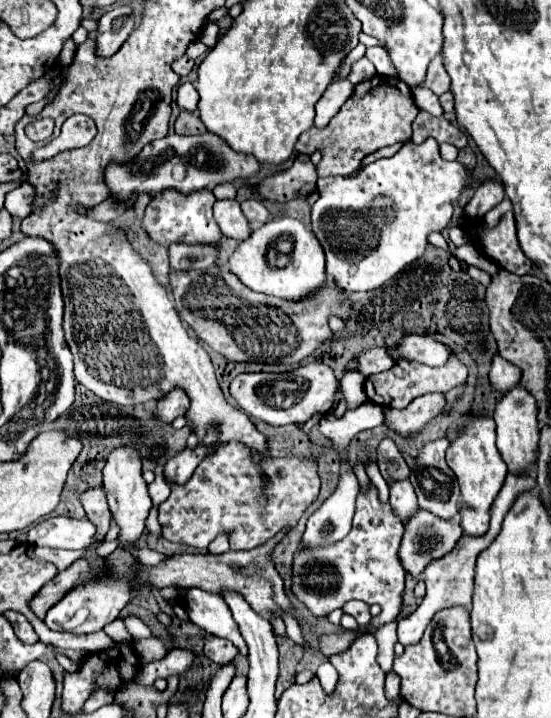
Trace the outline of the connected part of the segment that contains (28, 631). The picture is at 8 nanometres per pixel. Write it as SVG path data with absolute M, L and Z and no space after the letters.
M6 612L4 614L4 618L12 624L12 628L14 628L14 632L16 632L16 636L22 640L22 642L26 642L26 644L34 644L34 642L38 642L38 636L36 636L36 632L32 630L32 626L28 624L28 620L22 616L22 614L18 614L18 612Z

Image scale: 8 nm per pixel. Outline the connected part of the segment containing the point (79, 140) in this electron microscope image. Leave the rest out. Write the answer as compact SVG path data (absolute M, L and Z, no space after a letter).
M84 114L70 116L62 124L62 134L58 138L54 138L50 144L46 144L34 152L34 162L48 160L50 156L56 156L58 152L64 152L64 150L86 146L94 136L96 136L96 124L92 118L88 118Z

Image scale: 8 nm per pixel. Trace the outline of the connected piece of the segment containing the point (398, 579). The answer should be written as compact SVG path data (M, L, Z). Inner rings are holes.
M370 484L370 490L364 492L360 488L358 498L356 498L356 514L352 522L350 534L340 540L340 544L328 544L320 548L298 548L294 554L294 564L292 564L292 594L316 616L316 618L326 618L332 610L342 608L348 600L362 600L366 604L378 604L381 612L371 620L371 630L374 633L380 626L396 620L400 612L400 602L402 602L402 592L404 592L404 568L398 560L398 546L400 538L404 532L402 520L392 512L392 506L388 502L378 500L378 490L374 484Z

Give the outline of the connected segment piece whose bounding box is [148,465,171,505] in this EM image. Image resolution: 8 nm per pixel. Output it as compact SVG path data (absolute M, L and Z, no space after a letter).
M159 465L154 473L155 480L148 484L148 492L152 498L154 505L160 505L166 500L171 492L171 489L163 476L164 465Z

